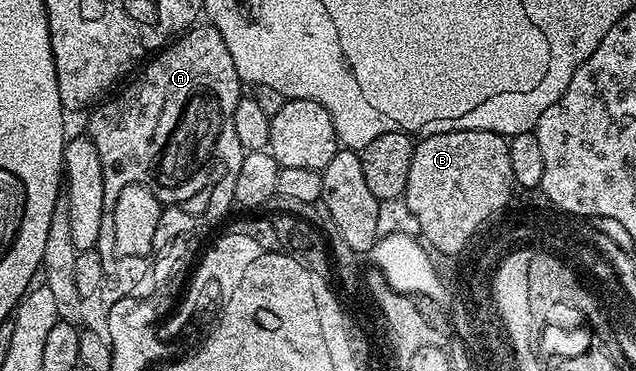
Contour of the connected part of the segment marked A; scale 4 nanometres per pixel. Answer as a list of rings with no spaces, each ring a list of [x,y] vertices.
[[[192,26],[188,28],[187,31],[182,33],[178,38],[172,39],[162,50],[154,53],[154,55],[142,65],[142,68],[144,67],[143,73],[141,73],[141,68],[138,75],[134,77],[136,80],[133,81],[124,92],[116,91],[114,95],[107,98],[112,98],[112,100],[104,99],[102,103],[94,109],[96,112],[88,118],[87,128],[85,128],[86,135],[91,137],[93,146],[97,146],[97,154],[101,154],[101,170],[105,178],[104,214],[106,214],[106,216],[151,216],[153,230],[157,232],[157,236],[159,236],[161,240],[159,240],[159,244],[153,244],[153,246],[151,246],[147,252],[143,252],[143,254],[154,254],[156,257],[167,248],[171,241],[179,237],[186,237],[188,234],[196,231],[192,224],[185,224],[185,220],[200,220],[201,222],[197,222],[197,230],[199,230],[204,226],[210,226],[214,220],[221,219],[230,208],[233,208],[235,204],[233,186],[237,186],[237,174],[241,170],[241,162],[245,155],[245,149],[241,146],[241,141],[238,140],[237,133],[233,131],[233,110],[237,110],[237,102],[241,99],[241,92],[239,92],[239,88],[241,89],[241,81],[237,70],[233,66],[233,58],[229,54],[229,46],[225,46],[225,38],[221,38],[221,34],[216,28],[210,26],[204,26],[204,28],[199,27],[200,26]]]

